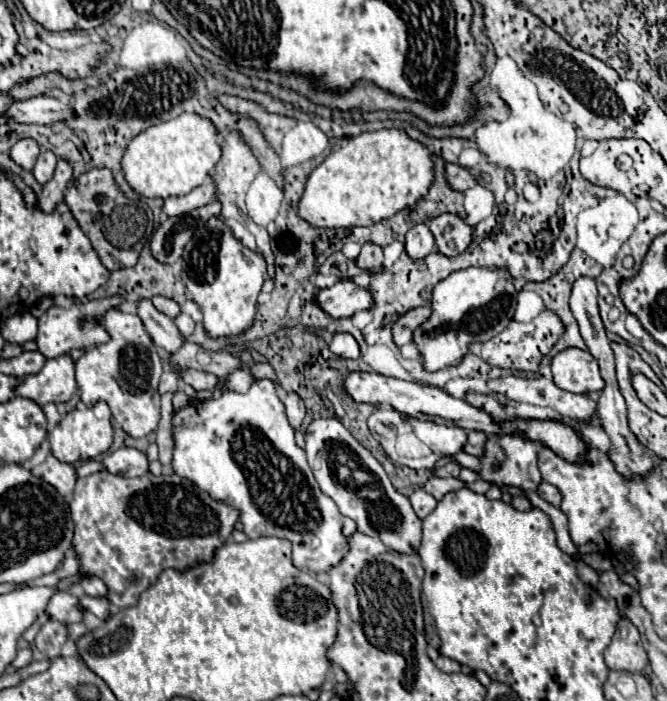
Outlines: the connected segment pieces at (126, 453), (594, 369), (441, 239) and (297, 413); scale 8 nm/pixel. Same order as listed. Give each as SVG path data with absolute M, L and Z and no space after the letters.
M122 447L114 453L104 455L102 459L104 469L116 475L124 477L134 477L134 475L144 475L150 471L150 461L144 451L132 449L132 447Z
M564 349L552 359L554 383L570 393L592 393L604 389L596 359L582 349Z
M438 215L436 219L430 219L430 229L436 237L438 251L446 257L460 255L472 243L474 227L458 215Z
M288 393L286 399L284 399L284 405L286 405L286 415L288 415L288 421L290 425L300 431L302 429L302 421L306 417L306 407L304 407L304 401L296 395L296 393Z

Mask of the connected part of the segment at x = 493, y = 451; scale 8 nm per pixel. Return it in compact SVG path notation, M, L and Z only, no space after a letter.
M490 435L492 441L486 443L486 453L480 459L482 471L480 477L496 483L496 485L514 485L520 489L536 489L542 483L542 475L538 469L536 443L524 439L522 435Z

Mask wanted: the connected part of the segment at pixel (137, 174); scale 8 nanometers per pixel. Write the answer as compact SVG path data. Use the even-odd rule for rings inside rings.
M184 113L166 123L158 123L142 131L128 143L128 151L122 159L122 169L130 187L144 197L172 197L186 195L206 177L212 175L212 167L220 161L222 137L214 123L206 117Z

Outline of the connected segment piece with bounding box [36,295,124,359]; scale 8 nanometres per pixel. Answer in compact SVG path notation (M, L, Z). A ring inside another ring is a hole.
M110 295L104 299L92 299L92 301L78 301L72 303L72 307L64 309L64 307L50 307L40 319L38 319L38 335L36 335L36 343L38 343L38 351L46 357L46 359L54 359L60 357L72 349L92 349L100 343L108 343L110 335L102 325L102 317L110 311L116 309L118 305L124 303L122 295Z

